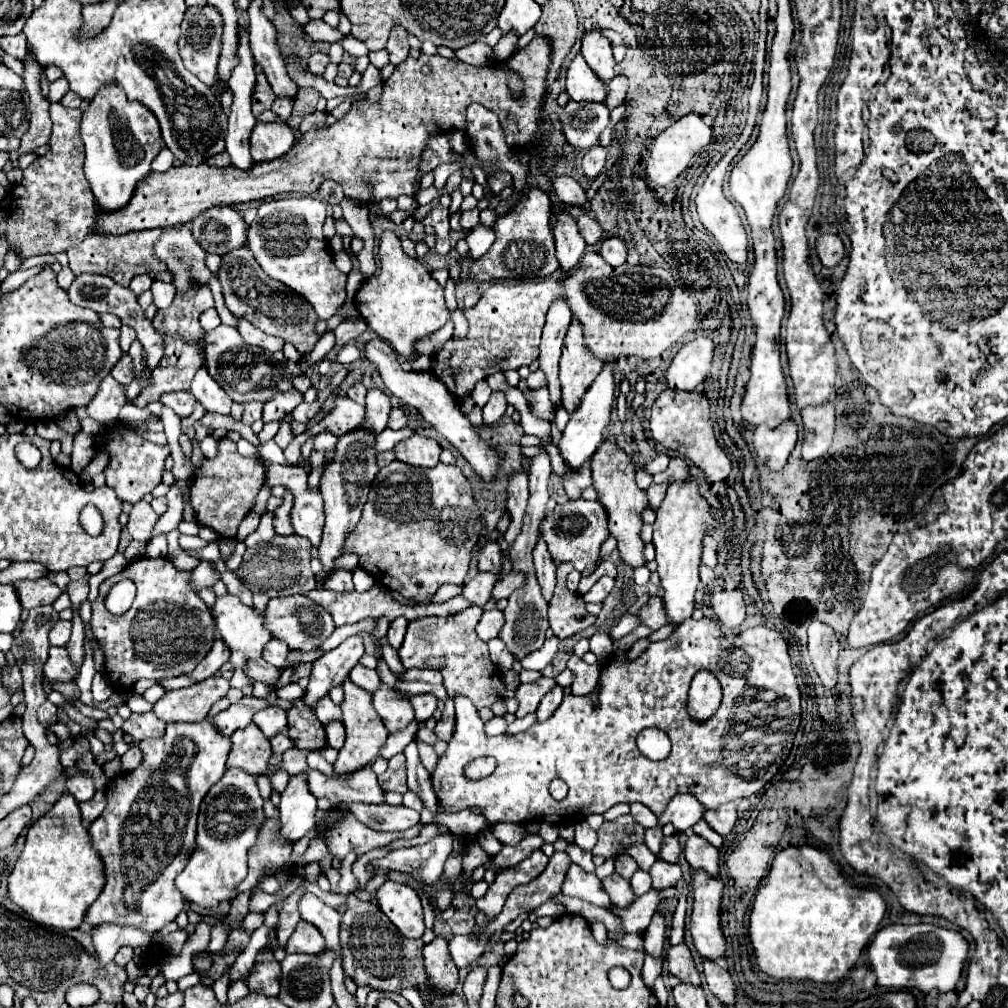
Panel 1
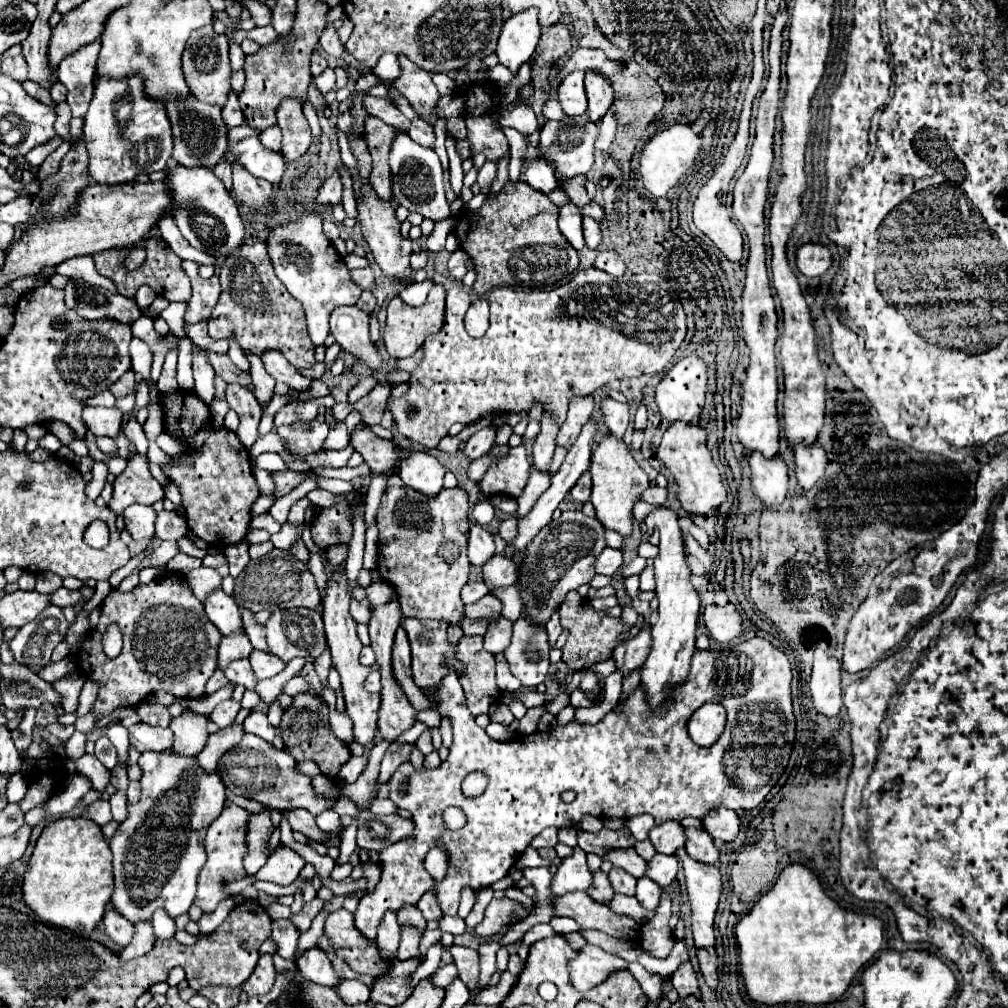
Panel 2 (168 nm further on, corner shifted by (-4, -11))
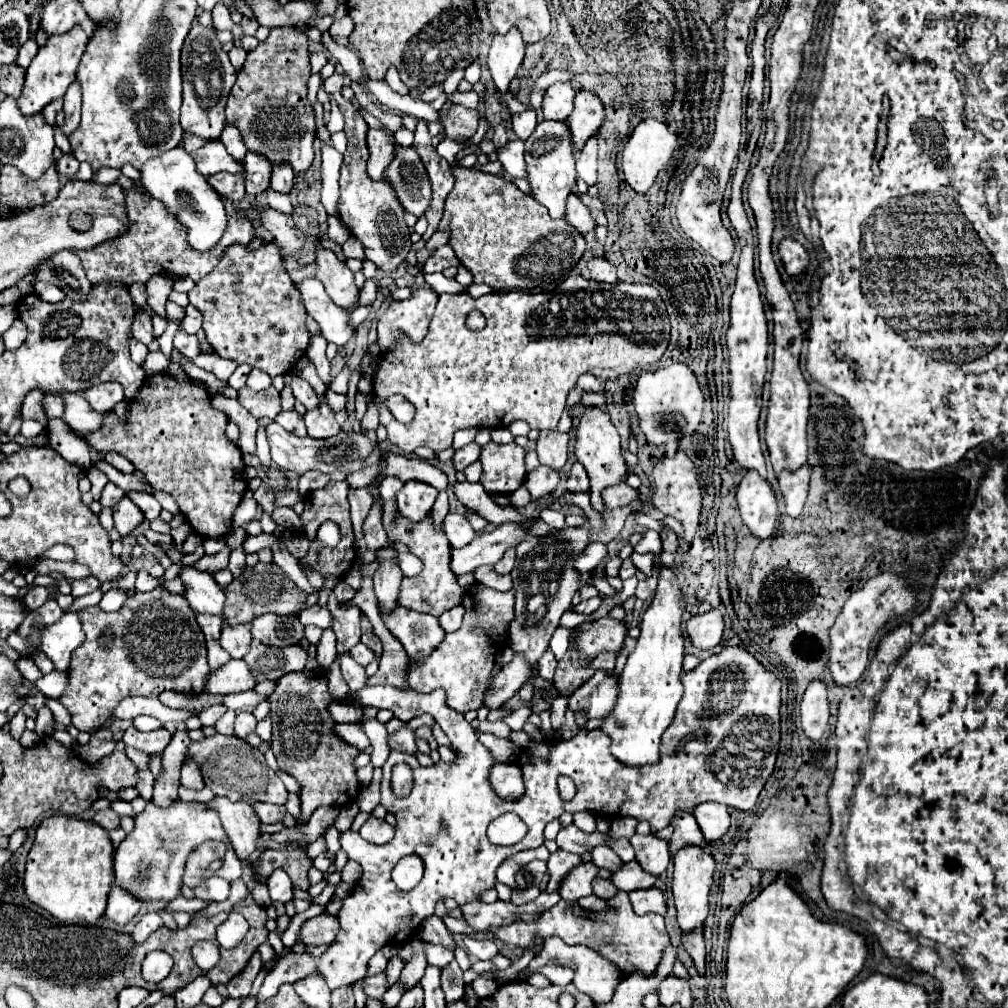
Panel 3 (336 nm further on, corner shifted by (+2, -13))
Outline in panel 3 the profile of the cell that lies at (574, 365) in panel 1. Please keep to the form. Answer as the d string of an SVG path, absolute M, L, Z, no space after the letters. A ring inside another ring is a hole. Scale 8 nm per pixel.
M540 432L540 438L536 442L536 454L540 464L546 464L554 470L562 470L568 458L568 432Z

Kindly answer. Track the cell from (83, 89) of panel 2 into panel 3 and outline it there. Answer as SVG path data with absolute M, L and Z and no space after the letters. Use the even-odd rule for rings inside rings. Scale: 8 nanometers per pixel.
M74 80L66 94L64 94L64 114L66 114L66 120L64 120L64 134L72 134L76 128L78 128L78 122L80 122L80 104L82 104L82 90L80 90L80 82Z

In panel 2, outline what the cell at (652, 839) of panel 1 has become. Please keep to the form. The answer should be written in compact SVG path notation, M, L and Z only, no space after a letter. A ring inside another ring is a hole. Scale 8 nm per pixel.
M650 840L636 842L636 844L634 844L634 850L636 850L636 854L638 854L640 858L644 858L646 862L648 862L648 860L652 860L652 856L656 854L656 850L652 848L652 842L650 842Z

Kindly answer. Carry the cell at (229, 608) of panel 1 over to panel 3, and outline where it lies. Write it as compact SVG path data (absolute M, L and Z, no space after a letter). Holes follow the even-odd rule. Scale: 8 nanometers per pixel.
M184 568L180 572L182 582L186 584L186 598L194 612L198 614L214 614L222 616L224 610L224 590L216 584L216 580L208 572L200 572L196 568Z

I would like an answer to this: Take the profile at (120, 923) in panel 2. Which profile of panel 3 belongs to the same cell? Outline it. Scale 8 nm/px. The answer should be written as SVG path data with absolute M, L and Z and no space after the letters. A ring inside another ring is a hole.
M114 886L108 894L108 908L106 908L106 918L112 920L116 926L126 926L138 912L140 912L140 902L124 892L122 888Z

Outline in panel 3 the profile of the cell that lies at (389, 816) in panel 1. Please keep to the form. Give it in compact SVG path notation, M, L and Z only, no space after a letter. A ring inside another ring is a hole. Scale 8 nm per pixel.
M370 816L360 828L360 836L372 844L386 844L394 838L394 828L386 820Z

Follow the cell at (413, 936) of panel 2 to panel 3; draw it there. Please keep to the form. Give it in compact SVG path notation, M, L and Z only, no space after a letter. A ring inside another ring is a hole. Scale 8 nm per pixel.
M390 958L388 968L386 968L386 976L388 976L388 984L390 984L390 986L400 978L400 972L402 972L402 966L404 966L404 964L406 964L406 962L404 962L402 958Z

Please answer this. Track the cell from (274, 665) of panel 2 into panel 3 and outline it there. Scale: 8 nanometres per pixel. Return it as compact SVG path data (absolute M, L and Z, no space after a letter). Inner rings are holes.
M230 660L226 666L218 668L208 676L206 692L212 694L230 694L230 692L244 692L256 686L254 674L250 674L250 666L244 660Z

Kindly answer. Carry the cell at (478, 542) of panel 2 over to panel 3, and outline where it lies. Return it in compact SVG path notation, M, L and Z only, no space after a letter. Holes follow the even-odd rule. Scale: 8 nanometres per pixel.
M448 514L444 518L444 532L446 532L452 548L462 548L468 542L472 542L472 538L476 536L470 522L460 514Z

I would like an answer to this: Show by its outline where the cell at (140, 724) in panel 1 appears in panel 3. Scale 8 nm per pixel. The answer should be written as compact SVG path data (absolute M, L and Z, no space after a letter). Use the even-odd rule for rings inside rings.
M130 726L124 732L124 738L122 740L124 740L126 746L132 746L132 748L136 748L140 752L146 752L146 754L162 754L162 750L170 742L170 732L164 730L164 728L152 730L152 732L140 732L134 726Z

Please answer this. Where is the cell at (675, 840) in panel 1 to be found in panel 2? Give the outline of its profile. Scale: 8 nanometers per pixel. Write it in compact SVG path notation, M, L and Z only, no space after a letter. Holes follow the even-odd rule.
M656 854L648 862L646 876L650 880L654 880L656 884L660 884L660 886L668 886L676 878L676 872L678 872L678 860L676 860L676 856L660 856L660 854Z

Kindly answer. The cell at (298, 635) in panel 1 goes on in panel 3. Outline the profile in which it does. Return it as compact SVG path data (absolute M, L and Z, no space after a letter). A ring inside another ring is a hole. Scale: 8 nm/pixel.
M262 614L252 620L252 636L266 646L284 648L304 640L304 626L294 614Z

